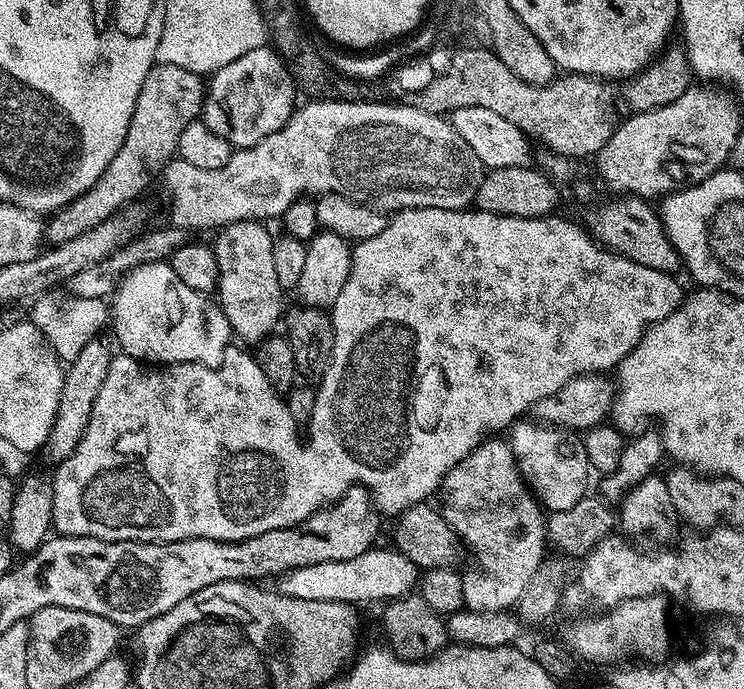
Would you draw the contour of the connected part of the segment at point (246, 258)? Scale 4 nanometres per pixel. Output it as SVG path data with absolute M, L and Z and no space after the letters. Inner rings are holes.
M239 220L226 224L215 233L216 244L211 245L216 256L216 269L220 272L220 277L216 279L220 309L228 315L233 333L241 336L245 345L250 344L248 346L260 344L275 329L272 327L275 324L277 327L282 320L282 289L278 286L274 271L274 236L264 227L258 220Z

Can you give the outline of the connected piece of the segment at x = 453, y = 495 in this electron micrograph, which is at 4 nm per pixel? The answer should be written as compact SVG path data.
M504 438L481 440L475 450L466 454L462 462L455 464L444 475L438 489L439 513L462 541L463 547L468 547L476 555L476 565L462 576L464 608L470 612L507 612L515 609L530 578L534 578L534 570L538 570L540 563L546 559L545 509L533 496L532 489L524 483L511 443L507 439L500 439Z

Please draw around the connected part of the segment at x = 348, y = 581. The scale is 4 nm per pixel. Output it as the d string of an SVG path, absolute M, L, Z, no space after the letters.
M373 546L358 558L346 558L342 562L318 562L314 566L302 566L279 577L278 590L290 598L306 598L314 602L338 602L361 606L371 600L387 602L399 596L409 595L417 587L418 569L410 558L406 558L391 547Z

